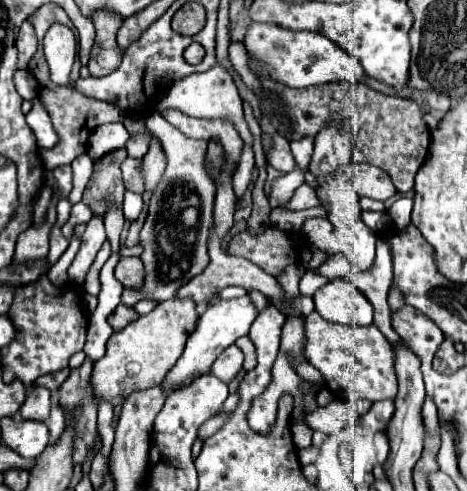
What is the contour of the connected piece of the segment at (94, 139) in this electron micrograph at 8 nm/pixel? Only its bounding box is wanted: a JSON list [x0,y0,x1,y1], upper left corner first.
[88,122,128,160]

